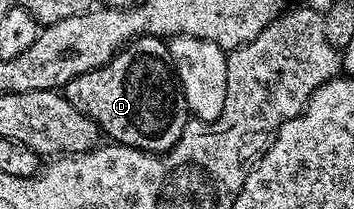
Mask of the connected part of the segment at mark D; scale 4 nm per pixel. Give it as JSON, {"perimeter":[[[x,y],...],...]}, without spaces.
{"perimeter":[[[139,36],[130,40],[117,55],[112,56],[102,68],[91,70],[87,74],[79,74],[79,78],[71,78],[63,89],[65,99],[75,106],[75,110],[85,113],[102,133],[109,135],[110,141],[126,144],[144,152],[165,152],[183,134],[185,124],[191,119],[191,113],[181,85],[177,82],[177,73],[173,70],[173,59],[169,53],[169,45],[160,36]]]}

